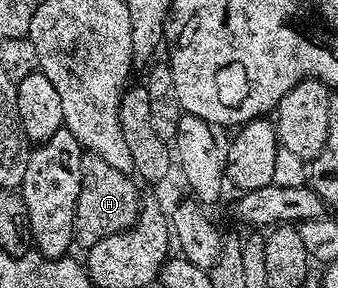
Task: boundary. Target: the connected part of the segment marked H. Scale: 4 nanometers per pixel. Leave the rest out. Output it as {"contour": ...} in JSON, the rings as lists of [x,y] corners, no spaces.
{"contour":[[[92,157],[85,162],[84,176],[82,177],[82,189],[78,189],[78,201],[74,213],[74,239],[81,248],[92,247],[102,237],[110,237],[114,233],[122,233],[128,227],[133,227],[140,217],[142,206],[142,194],[138,188],[137,180],[131,174],[119,172],[113,166],[99,157]]]}

